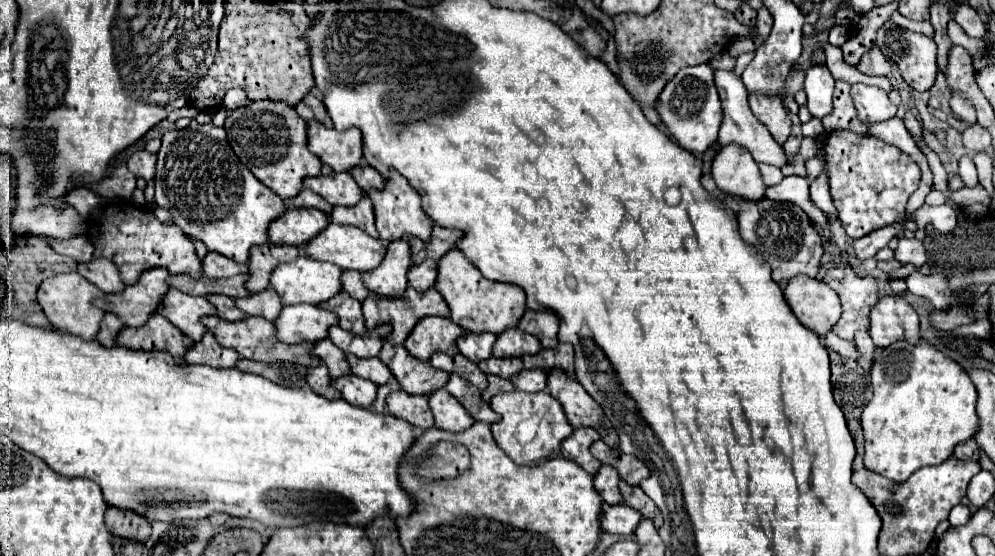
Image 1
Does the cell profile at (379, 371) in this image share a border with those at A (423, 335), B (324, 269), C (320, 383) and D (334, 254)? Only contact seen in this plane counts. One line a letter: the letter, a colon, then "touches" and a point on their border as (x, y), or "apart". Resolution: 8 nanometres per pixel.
A: apart
B: apart
C: apart
D: apart

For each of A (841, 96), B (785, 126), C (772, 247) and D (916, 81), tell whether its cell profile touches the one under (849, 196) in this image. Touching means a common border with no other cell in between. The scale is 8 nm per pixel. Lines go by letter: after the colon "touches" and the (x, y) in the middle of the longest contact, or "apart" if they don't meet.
A: touches (847, 129)
B: apart
C: apart
D: apart

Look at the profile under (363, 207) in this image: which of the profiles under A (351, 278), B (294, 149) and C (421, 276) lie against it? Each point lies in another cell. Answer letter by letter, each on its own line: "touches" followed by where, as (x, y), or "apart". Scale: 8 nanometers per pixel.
A: apart
B: apart
C: apart

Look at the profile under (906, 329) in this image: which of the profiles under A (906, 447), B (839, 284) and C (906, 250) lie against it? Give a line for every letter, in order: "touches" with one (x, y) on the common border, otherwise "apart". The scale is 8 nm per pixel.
A: touches (893, 343)
B: touches (869, 314)
C: apart

